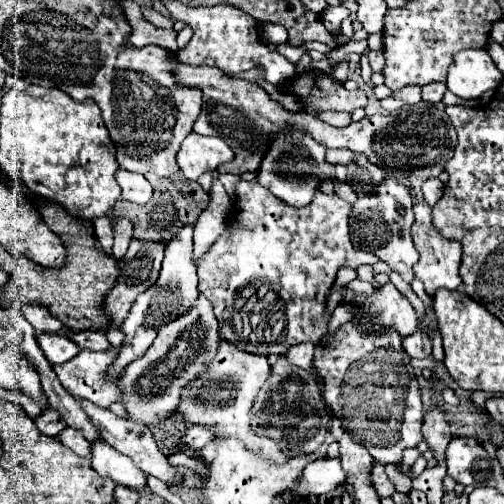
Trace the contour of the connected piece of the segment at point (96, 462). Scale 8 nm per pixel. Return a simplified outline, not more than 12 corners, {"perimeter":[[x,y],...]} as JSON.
{"perimeter":[[91,442],[91,468],[121,486],[145,490],[145,472],[109,446]]}

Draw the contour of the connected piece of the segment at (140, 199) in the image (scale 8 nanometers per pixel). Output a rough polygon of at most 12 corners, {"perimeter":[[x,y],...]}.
{"perimeter":[[119,168],[123,198],[147,204],[151,184],[141,174]]}

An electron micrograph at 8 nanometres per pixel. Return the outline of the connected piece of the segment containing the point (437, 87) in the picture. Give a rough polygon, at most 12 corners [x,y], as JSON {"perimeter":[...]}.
{"perimeter":[[443,82],[421,88],[425,102],[441,102],[447,86]]}

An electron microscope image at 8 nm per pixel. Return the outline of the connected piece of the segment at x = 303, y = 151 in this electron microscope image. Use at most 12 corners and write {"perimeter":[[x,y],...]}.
{"perimeter":[[287,128],[257,180],[287,204],[305,206],[335,166],[325,146]]}

